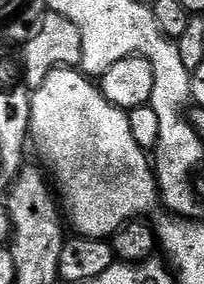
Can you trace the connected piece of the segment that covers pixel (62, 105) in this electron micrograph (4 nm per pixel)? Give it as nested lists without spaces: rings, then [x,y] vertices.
[[[74,67],[71,69],[56,69],[51,71],[51,75],[47,75],[47,79],[43,83],[43,87],[32,90],[31,93],[31,141],[37,144],[37,153],[43,160],[49,161],[48,172],[53,172],[52,180],[58,181],[61,184],[61,193],[59,189],[59,197],[62,202],[65,201],[69,204],[69,213],[67,209],[67,217],[73,220],[73,225],[78,234],[82,237],[100,237],[102,239],[112,238],[113,234],[119,229],[124,229],[130,221],[134,219],[144,218],[144,213],[152,211],[156,205],[159,205],[159,190],[157,187],[157,175],[154,166],[147,158],[146,150],[139,147],[139,143],[135,143],[135,139],[131,136],[131,123],[129,122],[129,115],[126,110],[116,109],[112,103],[109,102],[103,94],[101,94],[100,88],[96,84],[93,85],[88,81],[90,78],[86,76],[80,68]]]

